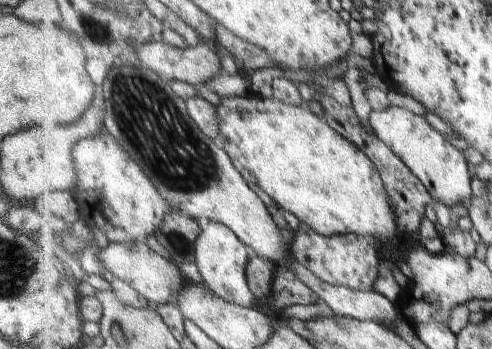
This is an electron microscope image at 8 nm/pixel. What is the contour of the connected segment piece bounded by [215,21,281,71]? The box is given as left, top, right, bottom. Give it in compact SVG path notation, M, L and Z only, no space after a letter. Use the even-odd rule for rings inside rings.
M215 21L215 41L219 50L225 50L237 59L245 68L249 70L263 70L263 68L277 68L281 70L281 65L271 56L267 50L259 45L249 44L244 38L232 33L226 26Z

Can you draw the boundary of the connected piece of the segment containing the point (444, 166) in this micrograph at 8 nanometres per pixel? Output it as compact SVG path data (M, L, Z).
M390 106L383 112L372 111L369 122L381 142L401 158L417 178L424 182L435 201L448 209L468 204L473 198L472 177L469 176L465 155L455 148L444 134L437 132L423 115L413 114L407 108Z

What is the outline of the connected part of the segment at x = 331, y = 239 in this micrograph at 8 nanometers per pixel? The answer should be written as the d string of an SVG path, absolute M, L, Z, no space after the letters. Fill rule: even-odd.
M300 223L294 236L292 248L295 260L317 278L335 286L345 286L361 292L373 291L382 259L375 246L369 244L363 236L357 234L325 236L303 223Z

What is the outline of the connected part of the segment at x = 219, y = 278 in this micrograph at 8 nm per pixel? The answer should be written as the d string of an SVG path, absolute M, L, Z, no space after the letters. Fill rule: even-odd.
M210 221L195 241L195 263L207 287L226 301L255 306L256 294L250 289L247 265L252 251L226 224Z

